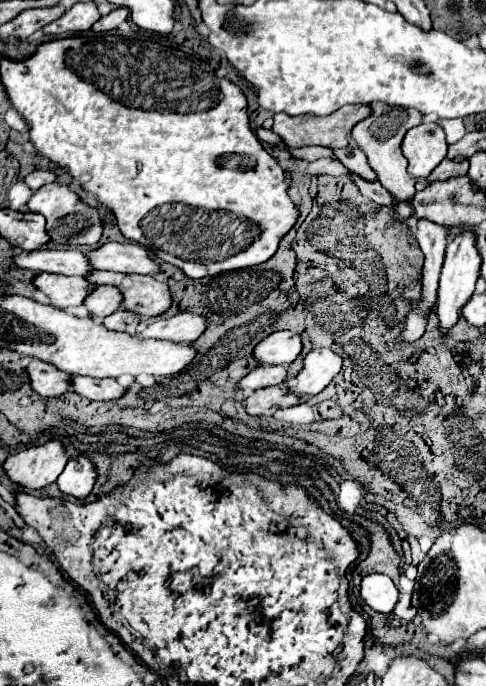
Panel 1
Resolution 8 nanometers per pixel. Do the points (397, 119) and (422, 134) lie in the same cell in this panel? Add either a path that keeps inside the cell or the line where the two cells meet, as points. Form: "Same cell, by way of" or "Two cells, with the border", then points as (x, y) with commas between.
Two cells, with the border (417, 180), (408, 172), (408, 161), (403, 155), (401, 145), (407, 131), (420, 125), (424, 120)

